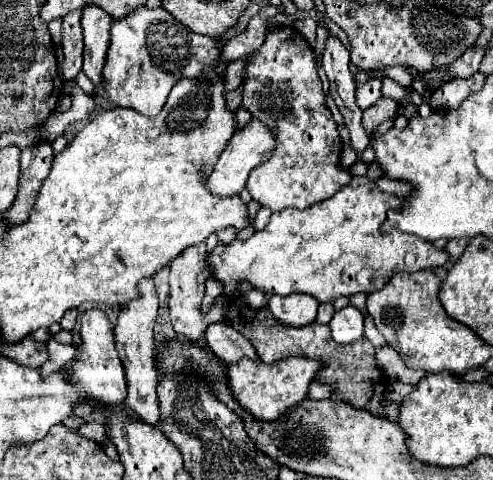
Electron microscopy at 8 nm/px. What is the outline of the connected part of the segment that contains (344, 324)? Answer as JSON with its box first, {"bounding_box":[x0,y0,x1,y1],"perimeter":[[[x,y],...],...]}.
{"bounding_box":[329,305,363,343],"perimeter":[[[349,305],[333,315],[329,327],[337,343],[353,343],[363,337],[363,313],[357,307]]]}

